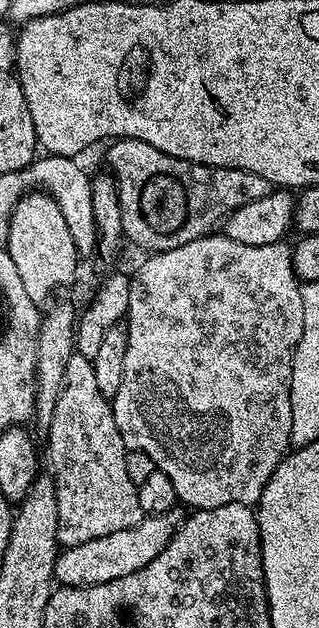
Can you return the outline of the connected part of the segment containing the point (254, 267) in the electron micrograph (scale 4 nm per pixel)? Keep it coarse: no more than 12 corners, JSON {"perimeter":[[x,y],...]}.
{"perimeter":[[225,235],[133,273],[111,401],[192,510],[291,445],[300,282]]}

